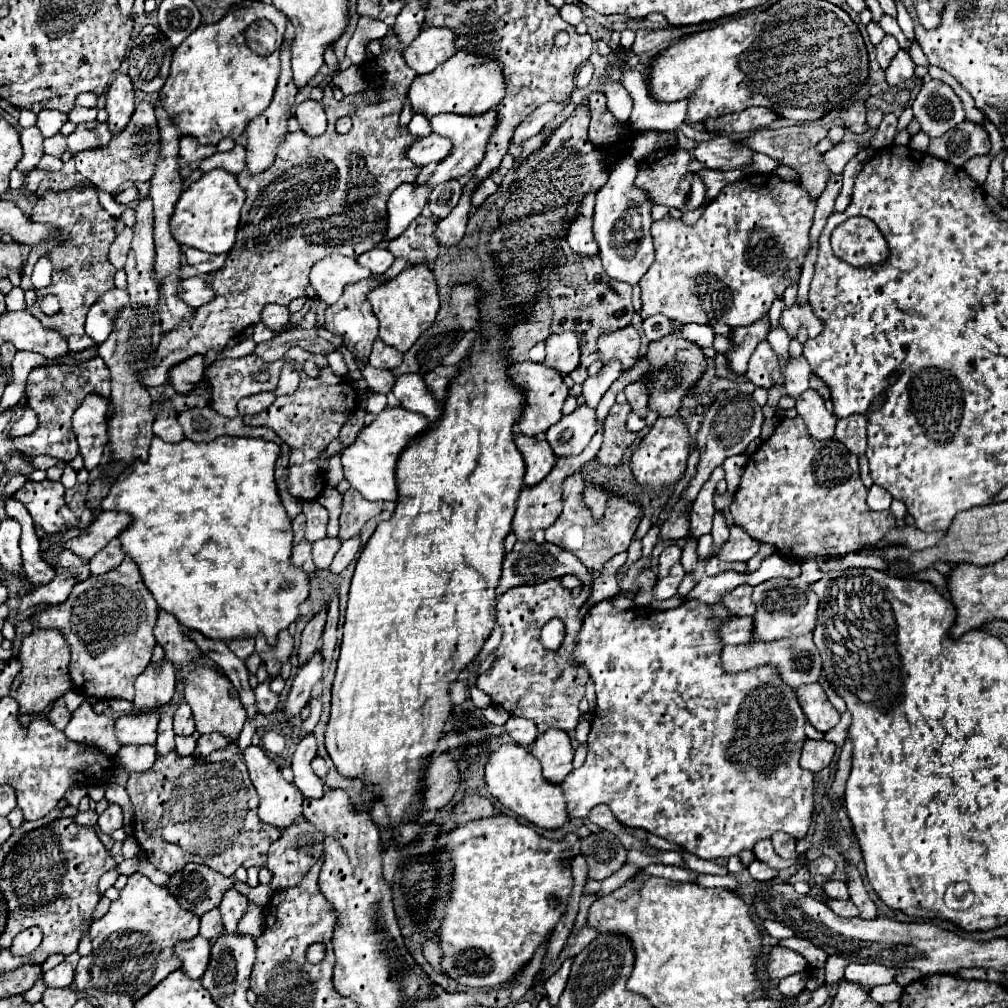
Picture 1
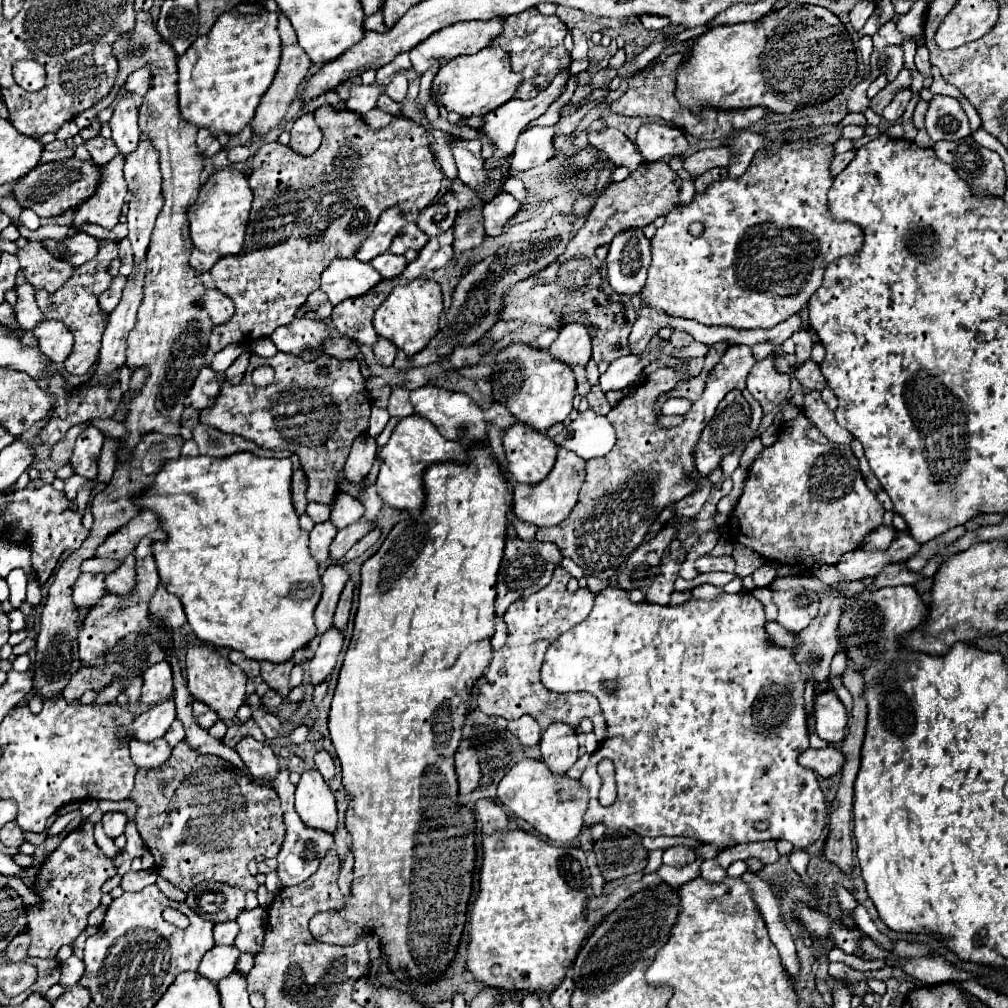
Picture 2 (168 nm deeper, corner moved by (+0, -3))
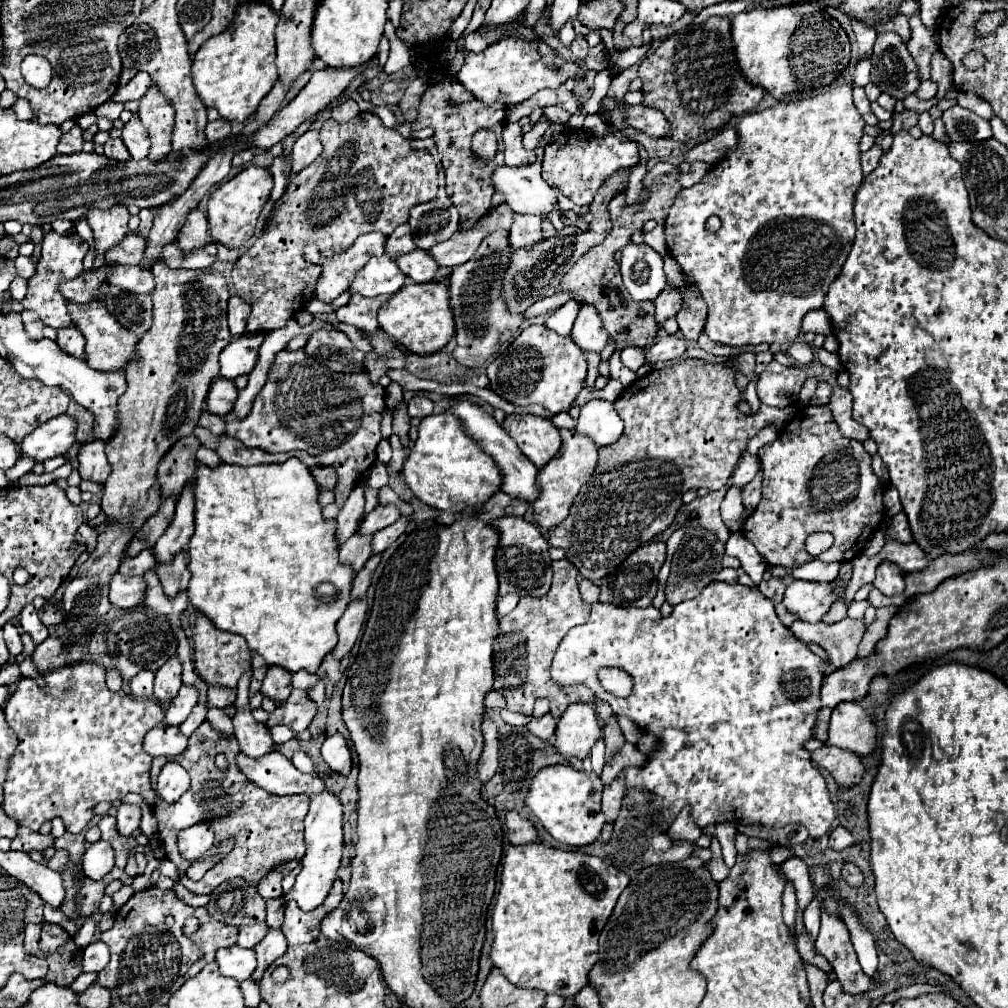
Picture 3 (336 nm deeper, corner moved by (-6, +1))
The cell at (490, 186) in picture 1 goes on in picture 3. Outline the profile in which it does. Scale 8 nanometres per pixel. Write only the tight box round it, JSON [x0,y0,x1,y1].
[510,214,542,250]

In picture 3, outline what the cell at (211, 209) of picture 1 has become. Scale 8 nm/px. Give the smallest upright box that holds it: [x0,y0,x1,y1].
[208,164,272,248]

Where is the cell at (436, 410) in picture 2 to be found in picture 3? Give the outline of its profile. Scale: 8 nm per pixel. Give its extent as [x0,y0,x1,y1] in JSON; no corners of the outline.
[450,402,540,502]

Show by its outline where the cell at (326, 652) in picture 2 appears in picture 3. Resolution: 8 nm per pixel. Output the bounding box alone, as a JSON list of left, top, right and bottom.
[332,598,368,658]

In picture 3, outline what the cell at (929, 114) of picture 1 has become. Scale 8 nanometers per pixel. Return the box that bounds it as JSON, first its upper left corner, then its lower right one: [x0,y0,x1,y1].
[942,104,992,142]

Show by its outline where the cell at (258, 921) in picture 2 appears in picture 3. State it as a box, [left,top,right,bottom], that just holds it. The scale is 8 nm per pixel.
[252,930,286,984]

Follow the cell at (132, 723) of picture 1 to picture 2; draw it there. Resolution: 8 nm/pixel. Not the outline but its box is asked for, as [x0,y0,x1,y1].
[132,698,176,742]

